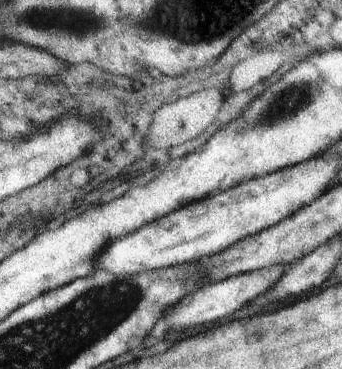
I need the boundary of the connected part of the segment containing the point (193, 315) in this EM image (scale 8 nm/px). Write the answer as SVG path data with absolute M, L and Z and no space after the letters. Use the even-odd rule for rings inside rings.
M282 265L270 266L266 269L236 274L219 282L206 283L197 288L193 294L183 296L177 304L165 308L163 318L169 321L173 330L181 330L181 328L187 328L187 326L197 326L197 324L209 324L209 322L215 322L219 318L225 318L225 316L233 314L235 310L253 302L261 294L265 294L283 276L285 269L286 267Z

